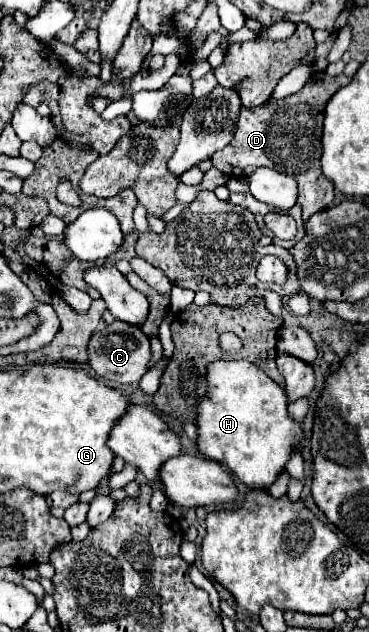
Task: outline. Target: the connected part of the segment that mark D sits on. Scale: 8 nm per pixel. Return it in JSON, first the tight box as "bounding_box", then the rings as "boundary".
{"bounding_box":[212,72,352,222],"boundary":[[[322,72],[310,78],[300,92],[286,96],[280,102],[266,102],[254,110],[242,108],[232,142],[212,156],[214,168],[236,178],[250,176],[256,166],[270,166],[278,172],[294,176],[298,182],[298,204],[302,206],[302,218],[308,222],[312,214],[326,210],[334,200],[334,184],[322,174],[320,168],[322,122],[328,100],[342,86],[350,84],[350,80],[352,78],[346,78],[346,74],[328,76]]]}

